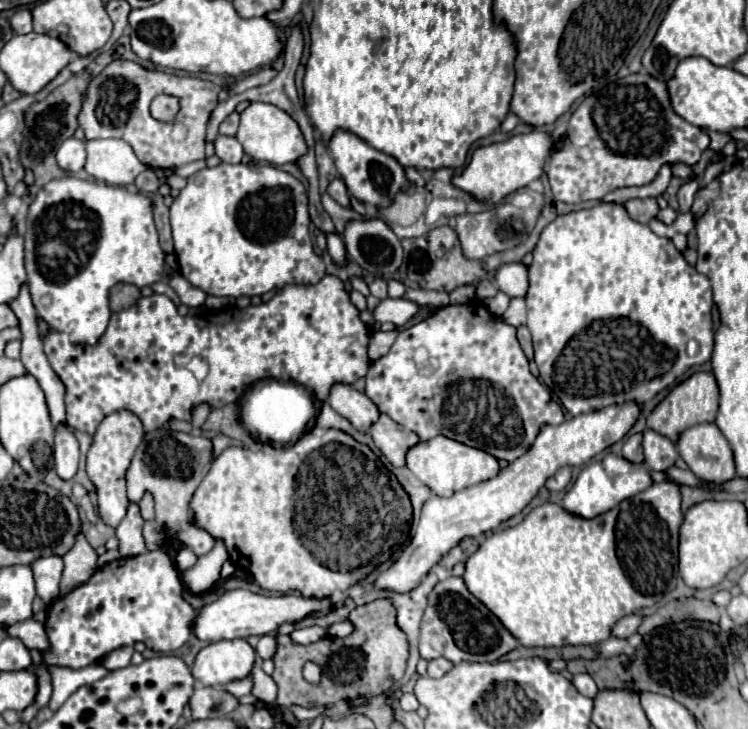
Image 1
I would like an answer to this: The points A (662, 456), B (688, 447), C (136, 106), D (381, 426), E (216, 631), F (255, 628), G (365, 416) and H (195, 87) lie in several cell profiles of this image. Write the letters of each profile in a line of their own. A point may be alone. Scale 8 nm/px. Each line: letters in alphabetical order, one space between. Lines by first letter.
A
B
C H
D
E F
G

